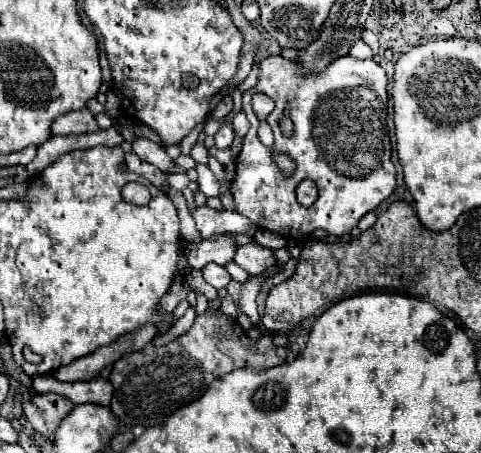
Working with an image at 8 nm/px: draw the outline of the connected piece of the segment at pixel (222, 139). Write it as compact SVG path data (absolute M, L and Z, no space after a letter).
M230 123L222 125L214 135L214 141L216 141L218 149L228 149L232 145L232 139L234 139L234 129L232 129Z

